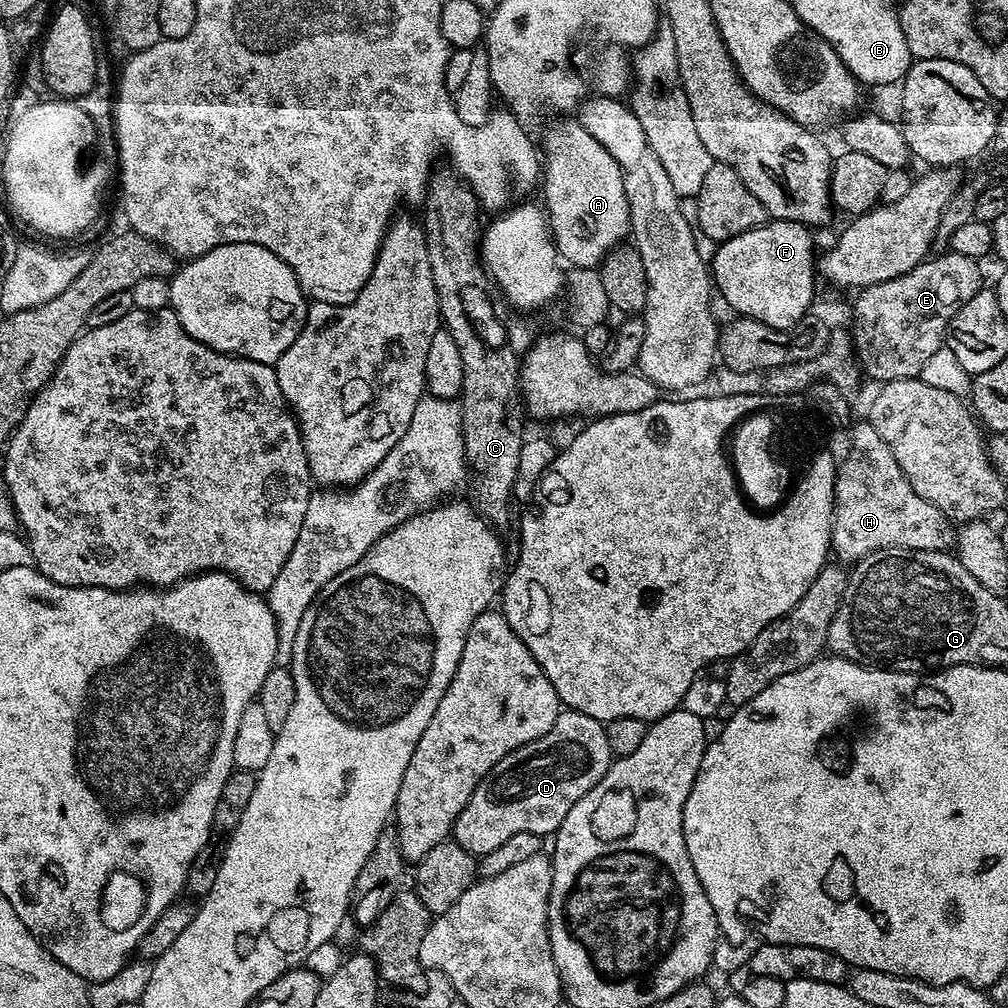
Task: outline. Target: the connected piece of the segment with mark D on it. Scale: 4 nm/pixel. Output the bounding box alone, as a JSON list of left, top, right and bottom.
[451,711,613,857]

